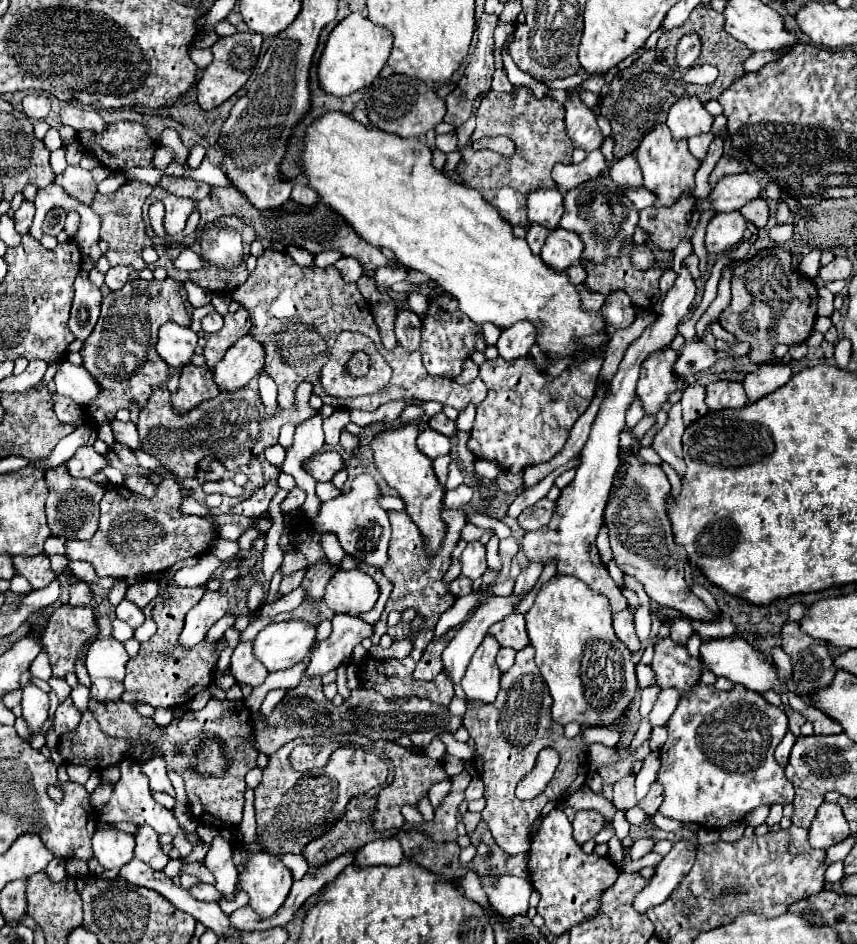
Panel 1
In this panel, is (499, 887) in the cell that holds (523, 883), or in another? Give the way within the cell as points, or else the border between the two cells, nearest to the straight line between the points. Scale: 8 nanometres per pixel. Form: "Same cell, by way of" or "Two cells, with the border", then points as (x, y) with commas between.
Same cell, by way of (511, 881)

